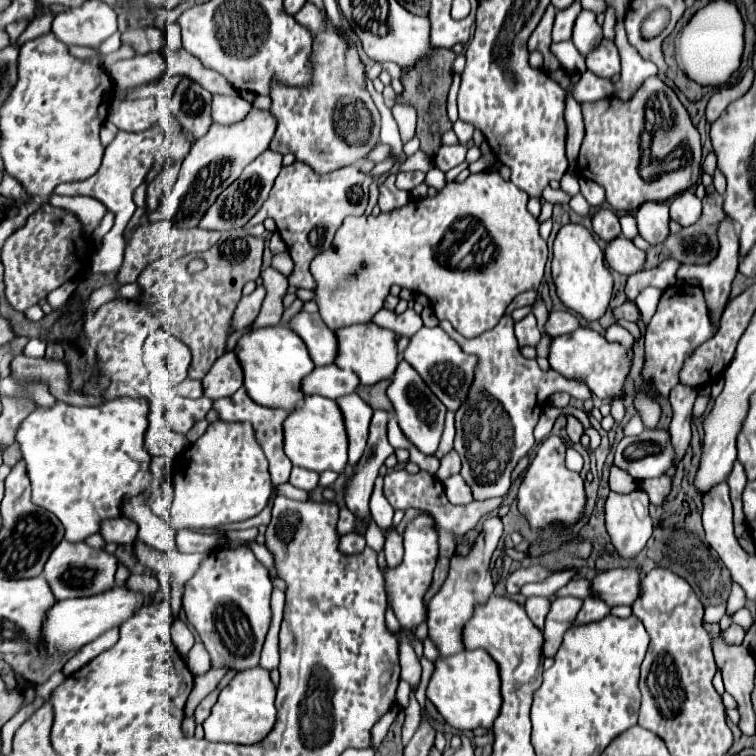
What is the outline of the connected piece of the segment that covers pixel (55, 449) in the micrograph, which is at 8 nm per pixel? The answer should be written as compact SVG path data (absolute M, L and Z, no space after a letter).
M116 398L100 406L70 406L56 402L52 408L34 410L16 434L22 456L28 464L32 482L32 502L52 512L66 530L68 542L84 542L88 536L100 532L100 524L110 518L120 518L120 504L150 488L150 456L144 450L144 432L148 426L148 400L144 398Z

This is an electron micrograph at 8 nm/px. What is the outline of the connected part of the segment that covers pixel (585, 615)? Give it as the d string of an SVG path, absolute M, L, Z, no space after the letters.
M588 598L588 600L584 600L584 604L582 604L582 608L580 608L580 612L578 612L576 620L574 620L574 626L598 622L598 620L602 620L602 618L608 616L608 614L610 614L610 608L608 608L602 600L598 600L598 598Z

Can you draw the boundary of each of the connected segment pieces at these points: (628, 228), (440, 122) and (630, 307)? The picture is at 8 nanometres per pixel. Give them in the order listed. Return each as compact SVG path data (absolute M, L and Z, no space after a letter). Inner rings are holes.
M624 214L624 216L620 218L620 226L622 226L622 236L626 236L626 238L630 238L630 240L638 234L636 220L634 220L634 216L630 216L630 214Z
M436 50L432 60L426 64L418 64L412 70L404 70L404 94L398 96L398 102L402 104L412 104L418 112L418 128L416 136L420 138L420 150L426 152L428 156L434 156L440 148L440 136L452 128L452 122L446 116L446 94L452 84L452 60L456 54L452 50Z
M628 300L628 302L624 302L622 306L617 307L616 310L614 310L614 318L616 318L616 320L624 318L624 320L628 320L628 322L638 322L638 318L640 318L640 310L634 302Z

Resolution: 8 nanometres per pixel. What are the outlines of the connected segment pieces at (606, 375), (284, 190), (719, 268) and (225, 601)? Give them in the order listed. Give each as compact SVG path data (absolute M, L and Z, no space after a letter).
M578 328L572 334L552 338L548 362L550 362L550 368L560 372L562 376L586 382L590 392L596 394L598 398L622 398L622 388L632 364L624 346L606 342L604 336L600 336L590 328Z
M294 162L280 170L268 200L258 210L258 214L248 222L248 228L262 224L266 218L272 218L276 222L278 234L286 242L288 252L294 260L294 272L288 278L288 282L296 288L314 290L316 280L310 274L312 258L332 244L334 234L342 226L346 216L364 214L372 182L374 176L360 172L356 166L346 166L330 174L314 174L314 170L308 164Z
M724 218L718 224L718 254L714 260L702 266L682 266L678 270L678 278L698 278L700 286L704 290L708 308L712 318L718 322L722 316L722 310L730 296L730 284L738 272L738 226Z
M248 546L216 548L184 584L182 610L200 634L212 658L212 668L248 670L258 666L262 644L270 626L272 584L268 570L256 560Z

